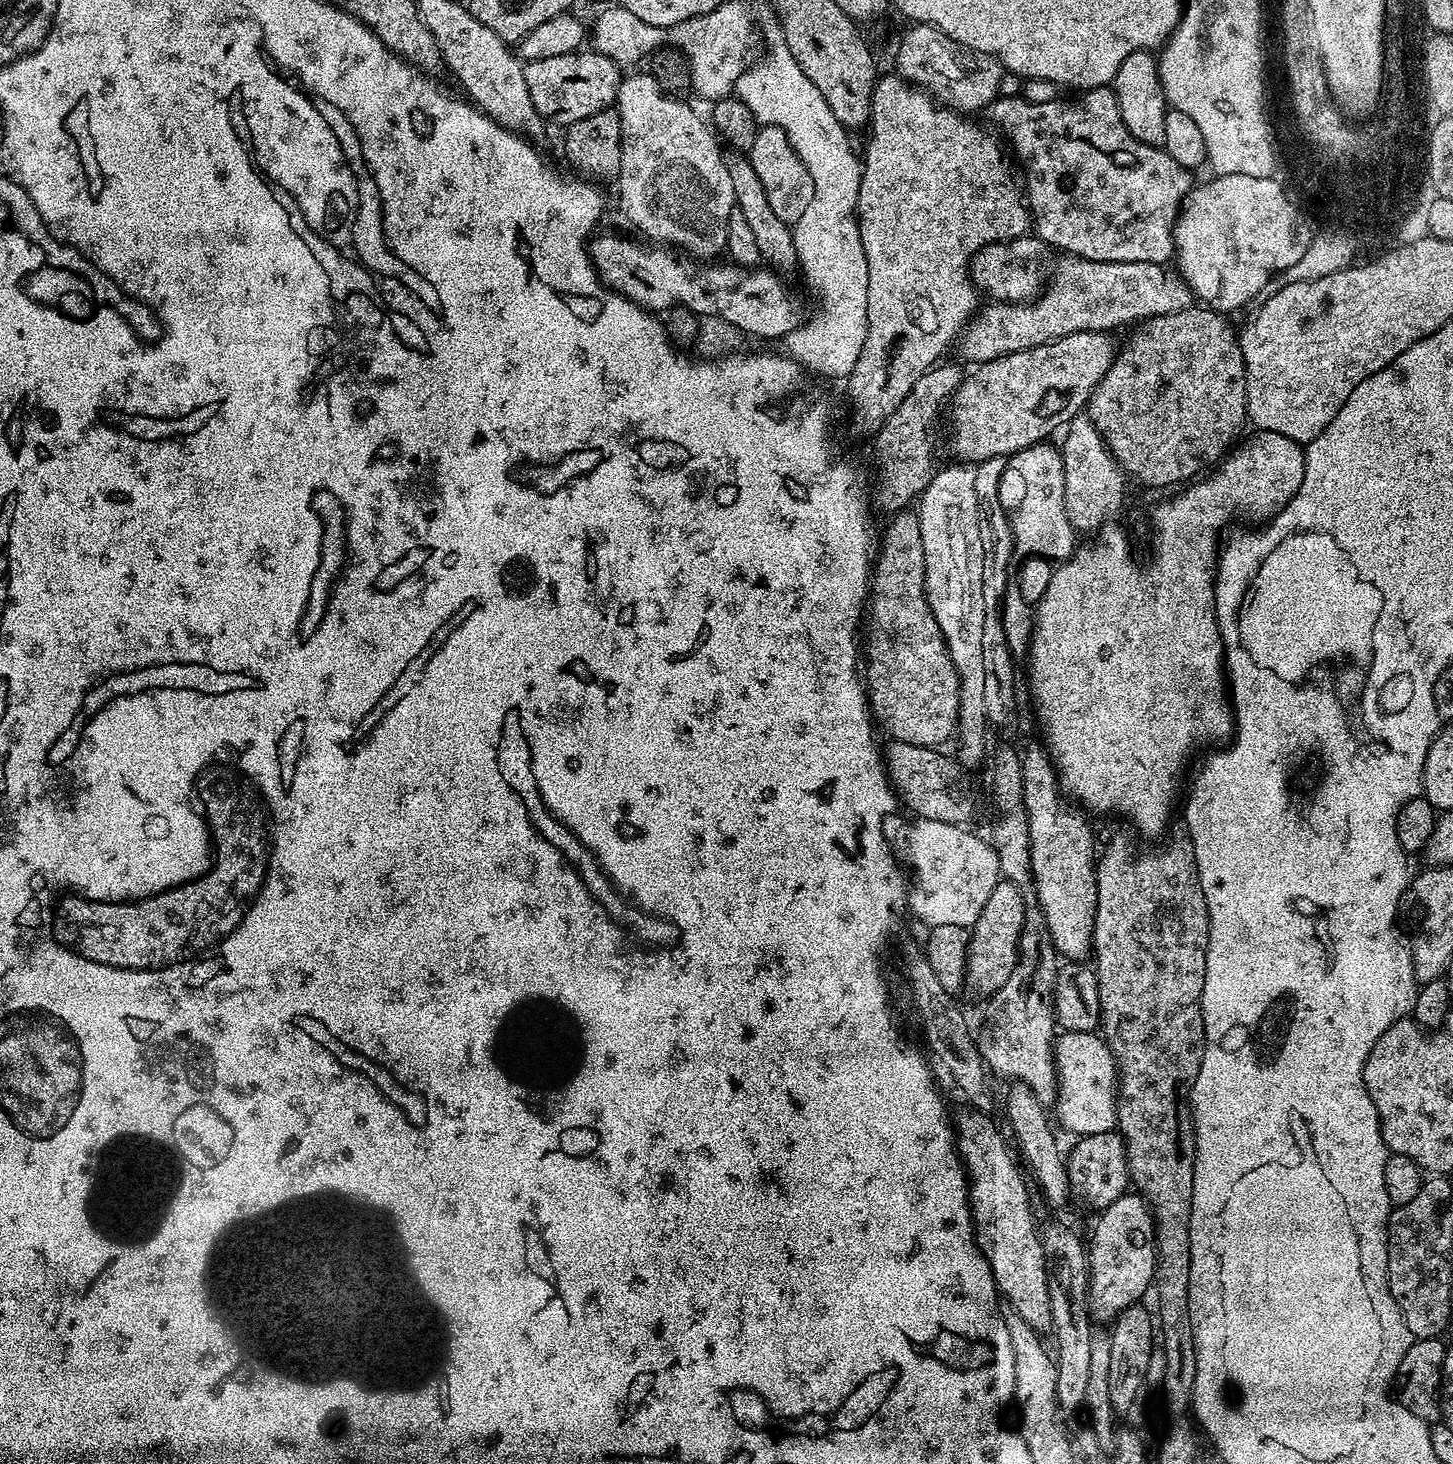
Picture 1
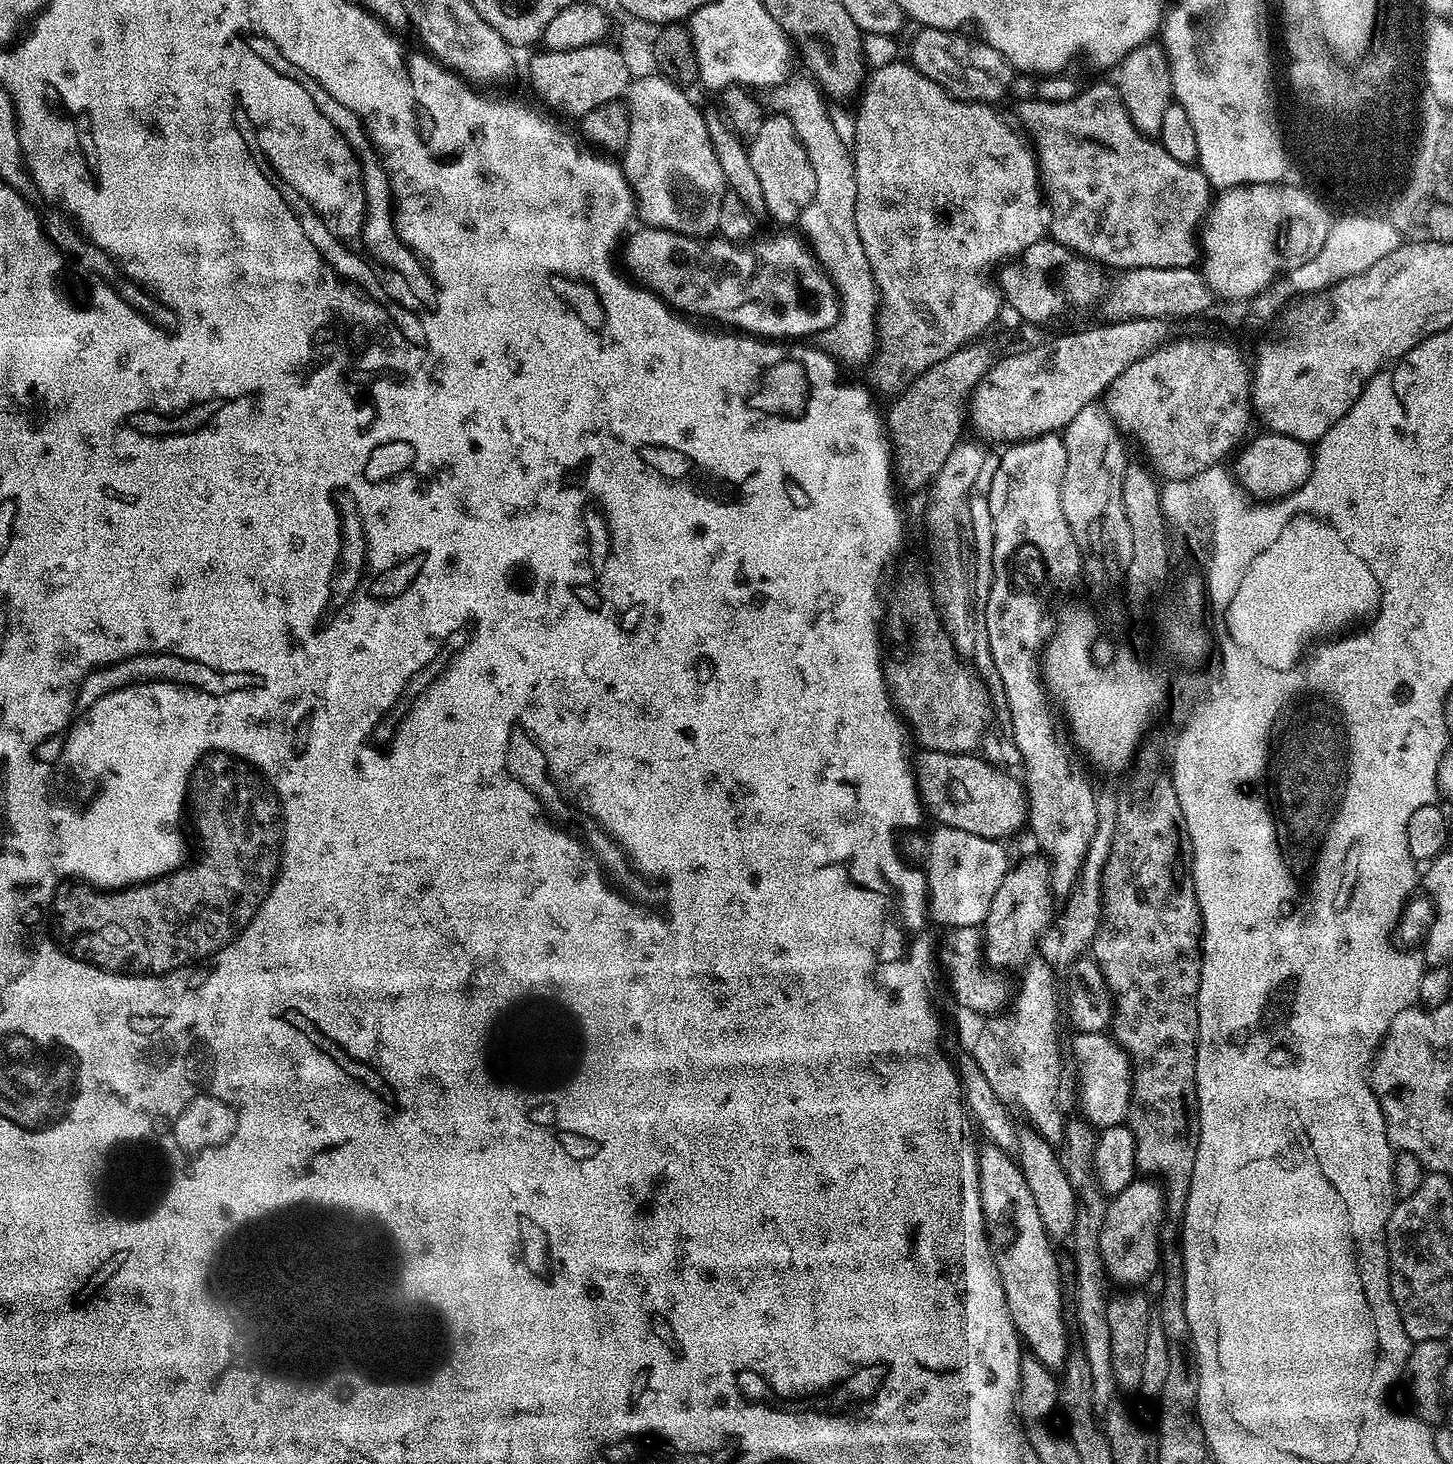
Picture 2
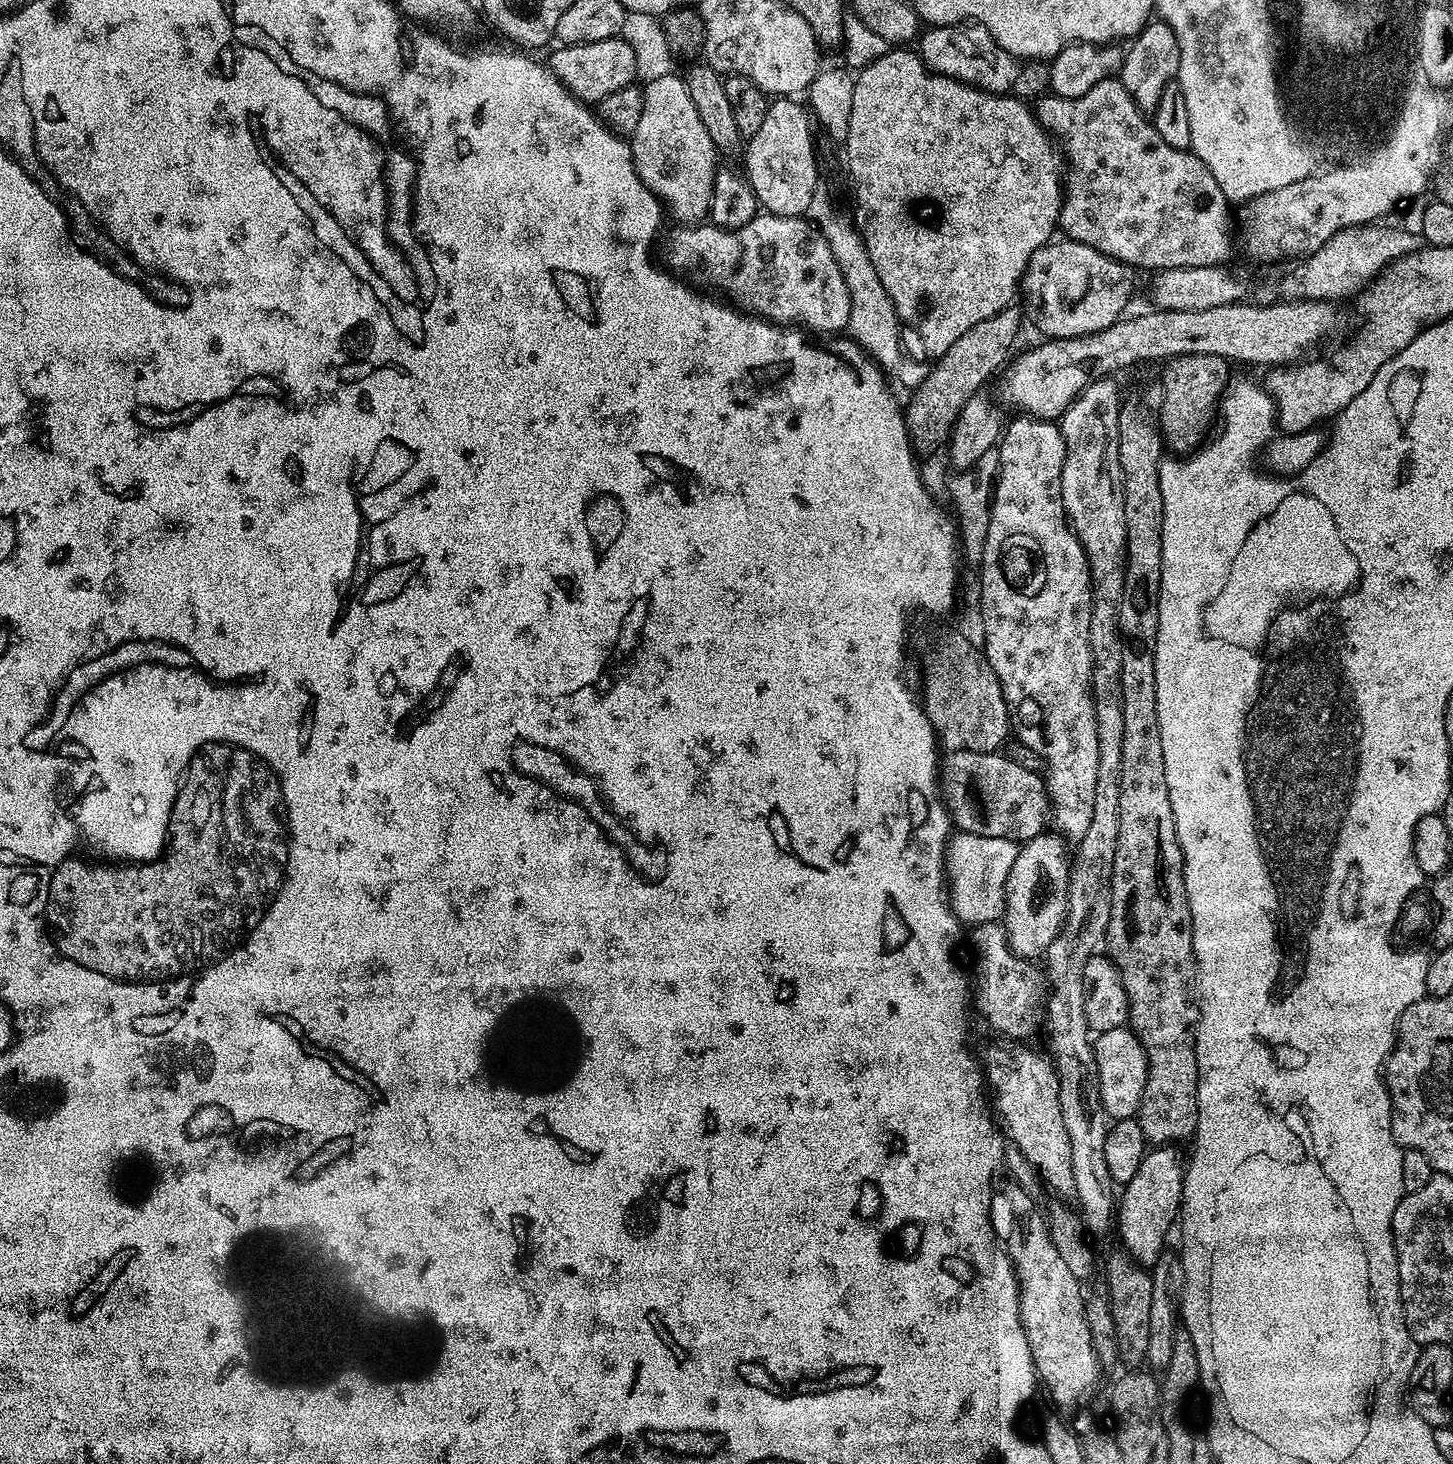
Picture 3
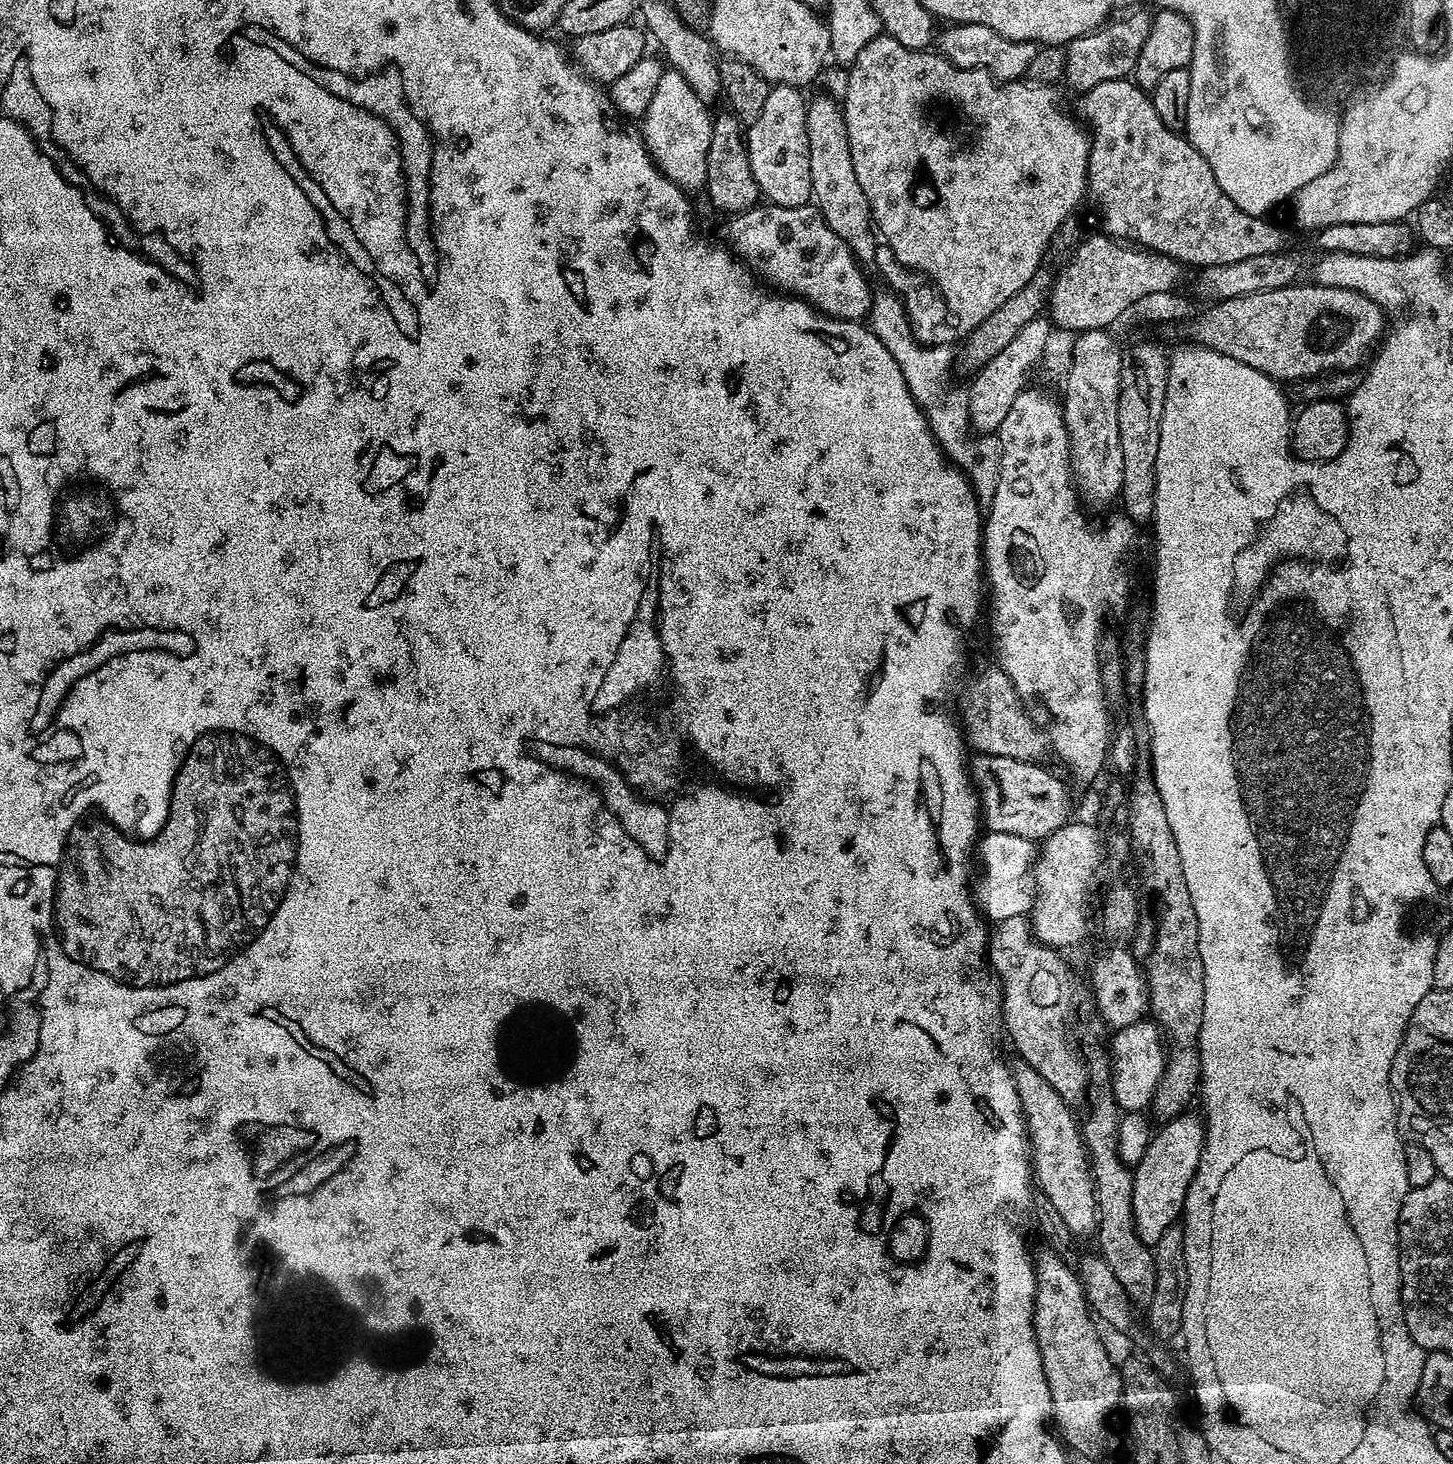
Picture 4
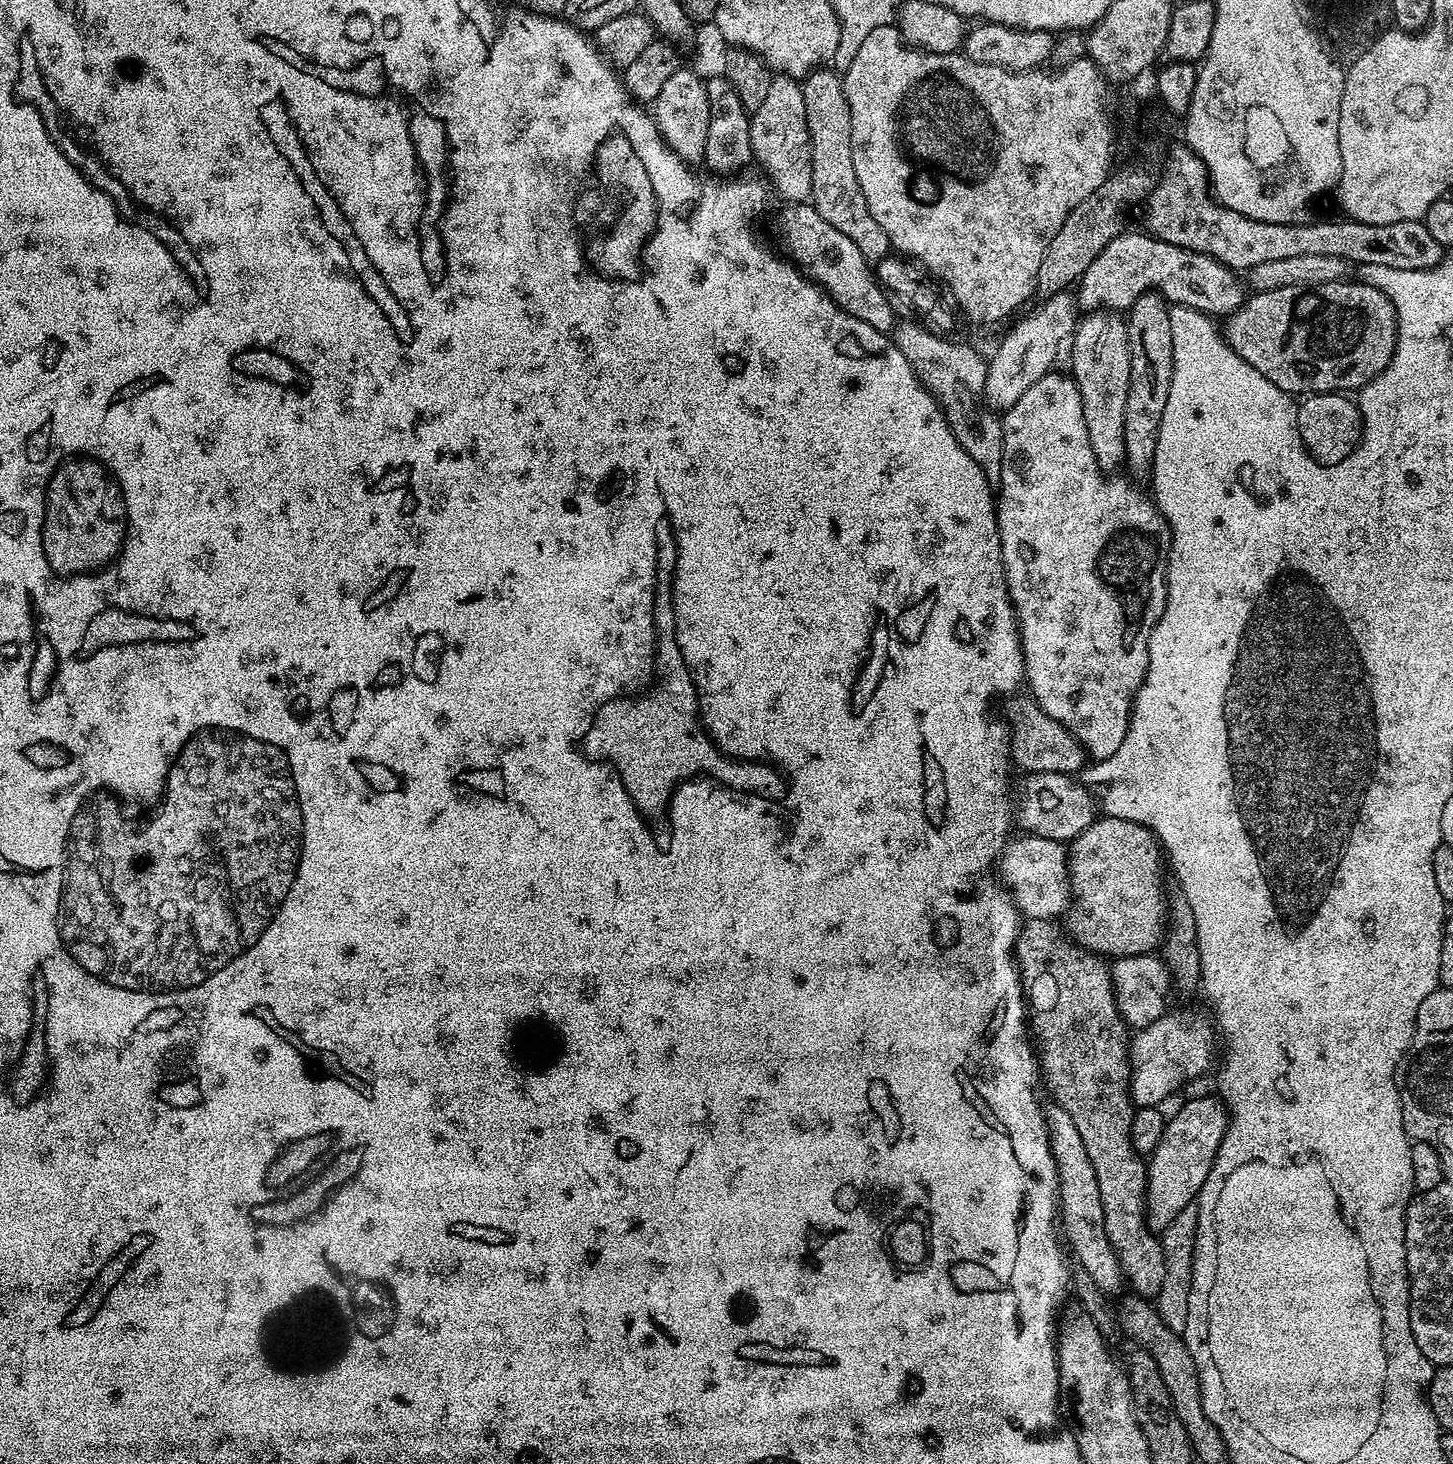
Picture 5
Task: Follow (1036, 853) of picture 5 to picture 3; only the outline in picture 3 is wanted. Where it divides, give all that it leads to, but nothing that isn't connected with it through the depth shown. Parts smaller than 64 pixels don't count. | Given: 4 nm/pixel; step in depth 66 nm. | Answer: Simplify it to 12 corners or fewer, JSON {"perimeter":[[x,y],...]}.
{"perimeter":[[957,831],[946,849],[965,925],[1003,917],[1018,844]]}

